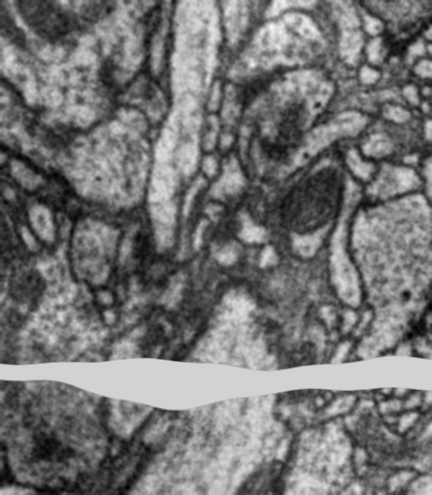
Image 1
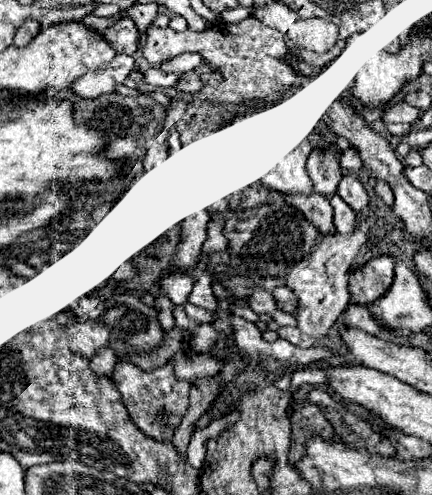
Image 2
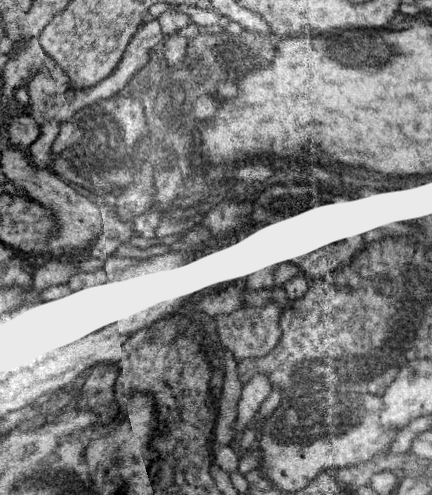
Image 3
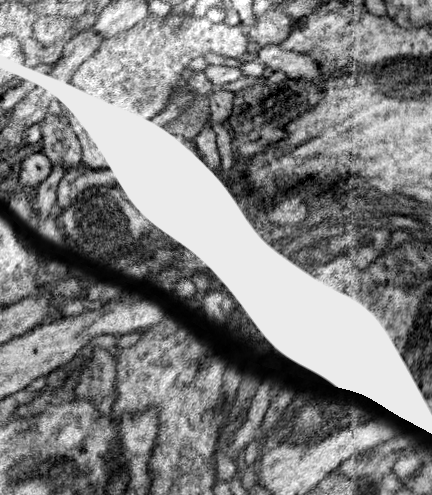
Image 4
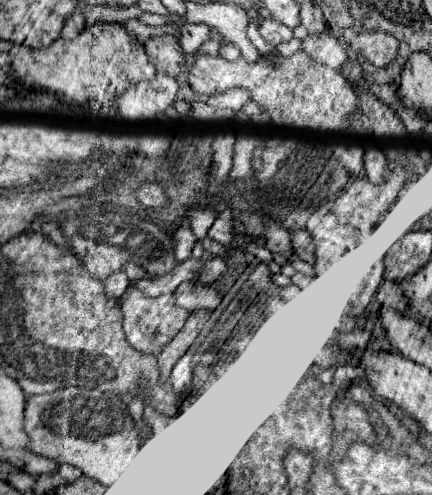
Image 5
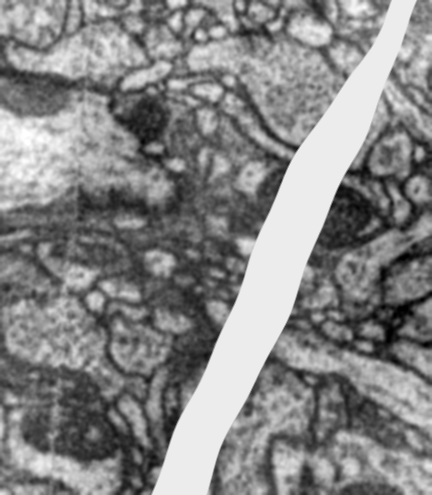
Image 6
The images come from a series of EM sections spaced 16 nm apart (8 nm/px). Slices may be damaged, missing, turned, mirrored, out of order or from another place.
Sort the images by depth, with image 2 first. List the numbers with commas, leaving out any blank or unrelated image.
2, 5, 4, 6, 3, 1

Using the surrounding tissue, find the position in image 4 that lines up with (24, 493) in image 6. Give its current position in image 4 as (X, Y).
(383, 465)

